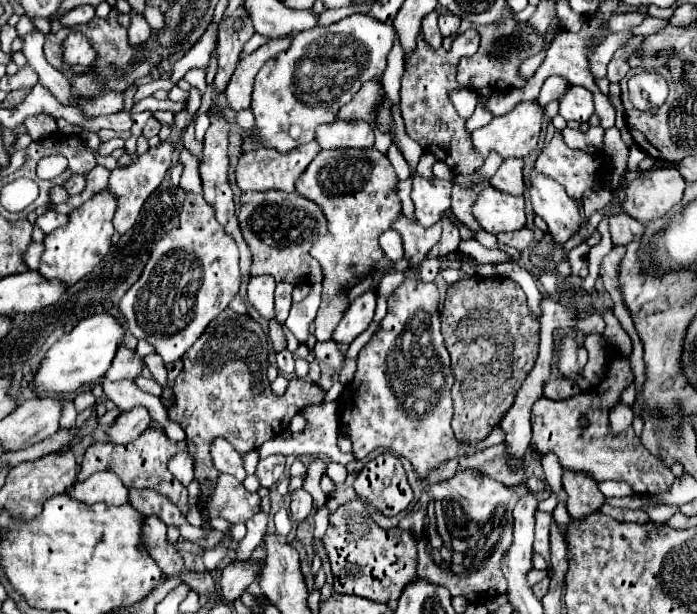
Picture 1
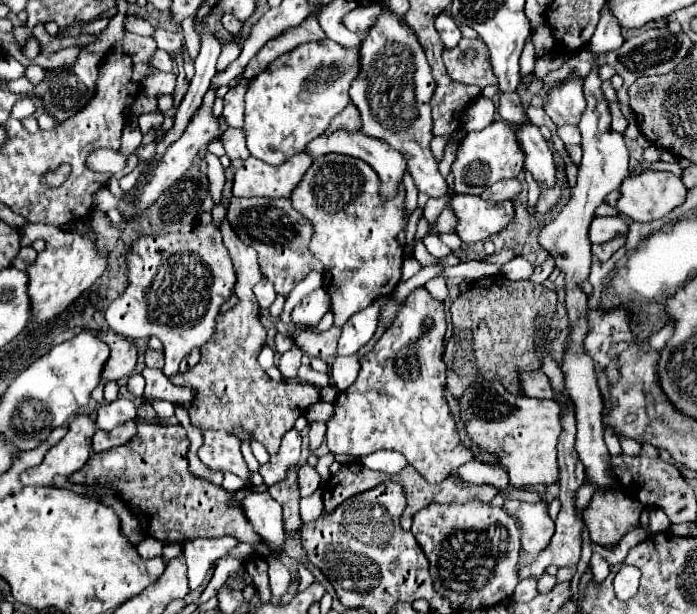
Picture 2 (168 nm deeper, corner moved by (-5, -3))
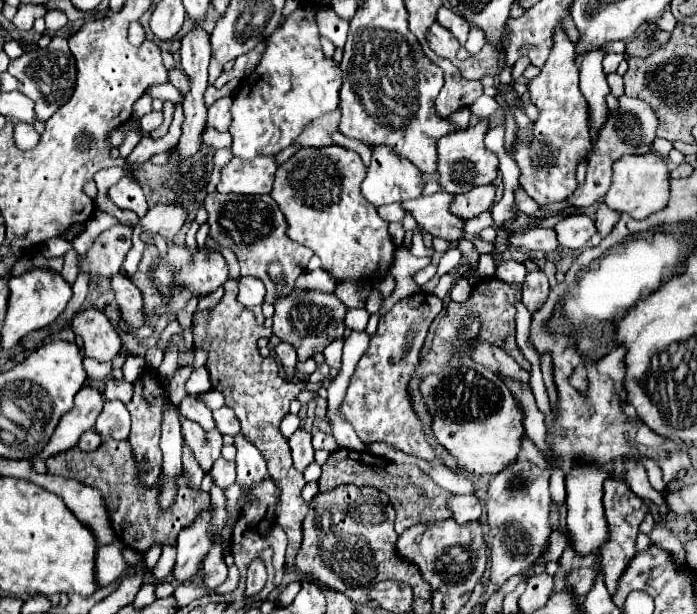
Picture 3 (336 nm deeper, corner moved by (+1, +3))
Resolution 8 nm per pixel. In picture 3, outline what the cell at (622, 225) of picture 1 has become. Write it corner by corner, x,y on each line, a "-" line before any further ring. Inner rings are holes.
574,214
562,220
560,224
556,224
556,232
562,246
582,248
596,234
596,226
594,220
588,218
586,214
578,214
578,216

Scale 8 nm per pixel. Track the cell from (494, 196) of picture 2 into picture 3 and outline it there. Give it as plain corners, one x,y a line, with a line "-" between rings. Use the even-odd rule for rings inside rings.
494,184
472,188
470,192
464,192
464,194
456,194
454,202
452,202
452,212
456,212
458,216
470,220
470,218
478,216
480,212
484,212
492,206
494,194
496,194

